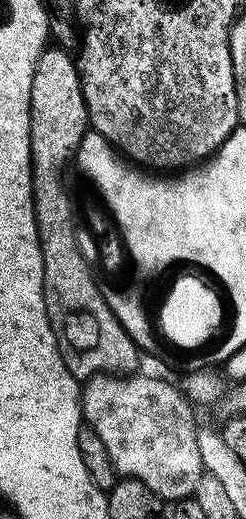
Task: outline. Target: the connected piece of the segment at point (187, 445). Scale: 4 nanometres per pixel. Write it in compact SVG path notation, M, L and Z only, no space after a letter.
M142 373L118 377L116 374L96 374L84 384L81 394L81 414L84 422L99 438L111 457L111 465L118 476L138 479L162 501L178 501L194 496L200 479L204 475L201 453L199 452L199 423L195 419L196 410L182 394L180 386L152 379Z

